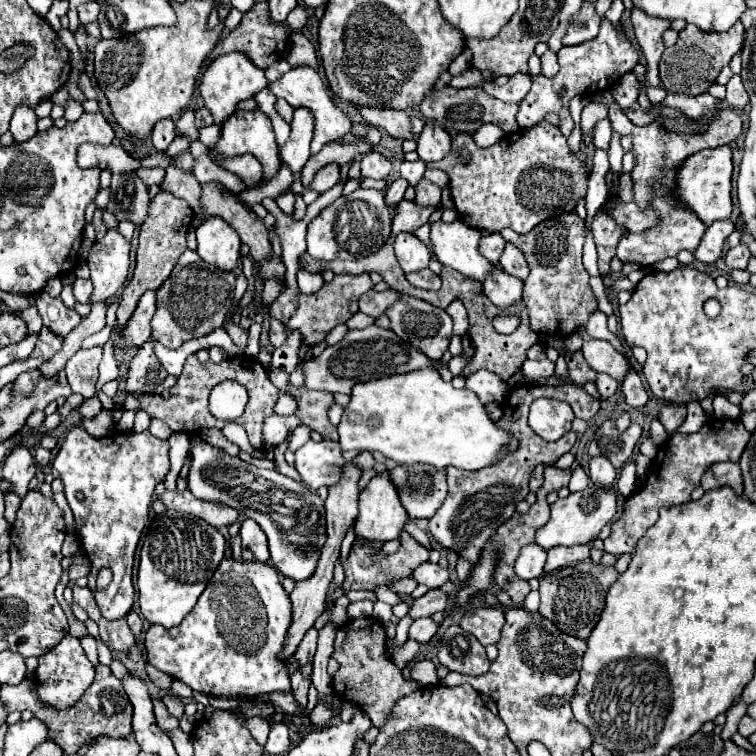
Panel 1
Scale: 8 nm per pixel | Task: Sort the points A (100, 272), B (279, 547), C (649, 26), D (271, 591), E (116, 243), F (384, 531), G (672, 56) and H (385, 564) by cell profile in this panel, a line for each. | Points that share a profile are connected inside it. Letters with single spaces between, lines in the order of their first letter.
A E
B
C
D
F
G
H

